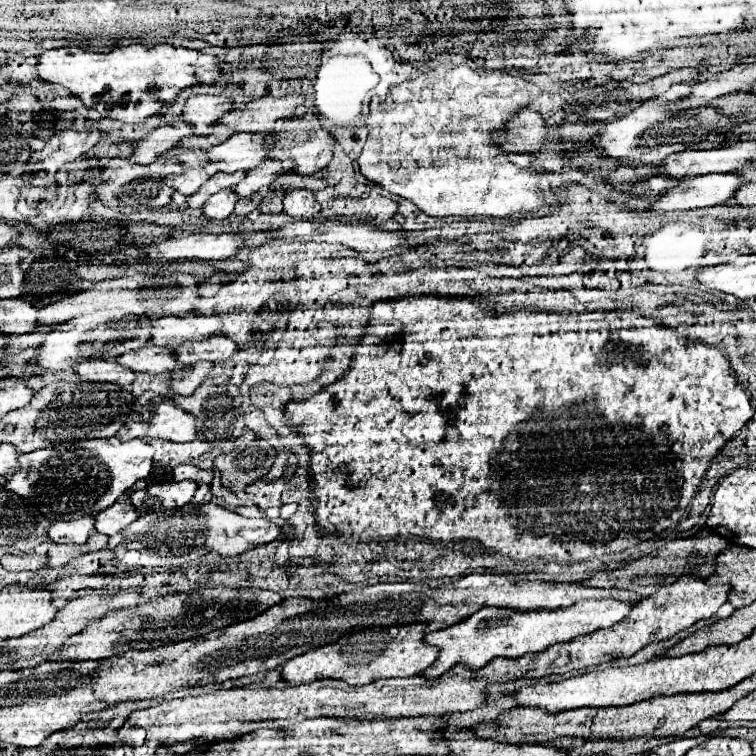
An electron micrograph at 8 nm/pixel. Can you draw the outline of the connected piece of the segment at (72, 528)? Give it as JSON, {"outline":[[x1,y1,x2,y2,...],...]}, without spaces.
{"outline":[[83,516,77,520,67,520,67,522,55,522,49,528,49,538,53,542,77,542,83,544,87,538,95,534,95,518,93,516]]}

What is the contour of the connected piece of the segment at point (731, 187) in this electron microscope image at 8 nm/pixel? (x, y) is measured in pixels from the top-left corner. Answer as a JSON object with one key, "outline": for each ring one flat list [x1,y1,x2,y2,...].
{"outline":[[701,174,699,178,681,180,675,188,659,196,651,208,655,212,667,212,715,206,733,198,739,186,743,186,743,174]]}

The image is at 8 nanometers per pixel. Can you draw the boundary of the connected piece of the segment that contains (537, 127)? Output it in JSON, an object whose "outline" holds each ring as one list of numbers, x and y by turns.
{"outline":[[525,108,515,120,509,122,507,138,501,138,507,152,537,154,547,146,547,124,539,112]]}

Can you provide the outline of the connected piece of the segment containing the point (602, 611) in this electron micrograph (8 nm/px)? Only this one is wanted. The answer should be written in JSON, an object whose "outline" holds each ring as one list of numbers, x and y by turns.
{"outline":[[615,598,583,600,563,610,527,610,527,614,519,614,519,610,503,610,497,606,485,606,483,610,479,610,479,614,471,614,471,618,465,618,463,622,459,622,459,626,449,626,447,630,425,634,425,642,439,646,441,654,435,660,435,664,423,672,423,676,437,678,457,662,477,670,495,656,517,658,527,652,543,652,547,646,555,642,573,640,575,636,613,626,615,622,621,622,623,618,627,618,627,614,635,606,637,602,621,602]]}

